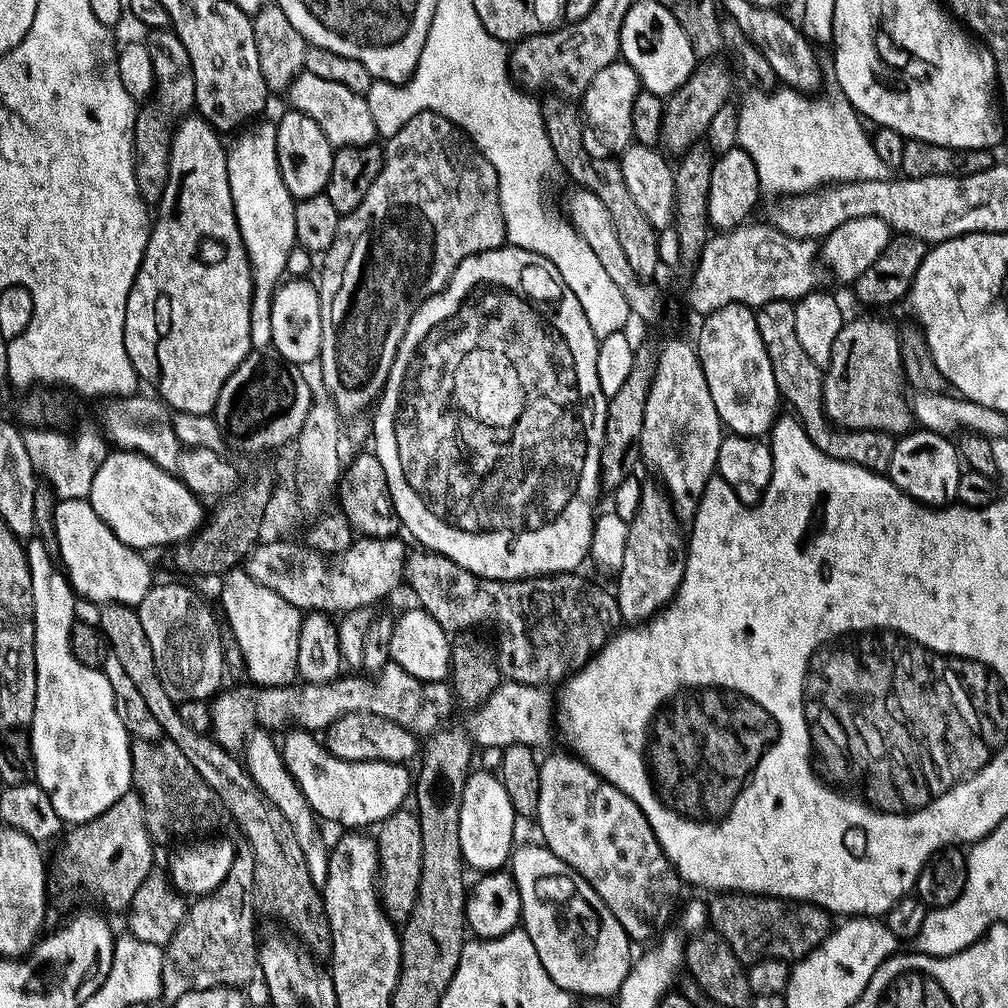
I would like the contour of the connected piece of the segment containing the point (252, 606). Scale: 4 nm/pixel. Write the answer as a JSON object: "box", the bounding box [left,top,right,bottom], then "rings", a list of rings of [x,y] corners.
{"box":[220,566,301,688],"rings":[[[237,566],[225,572],[220,584],[220,602],[225,616],[228,618],[228,628],[232,631],[235,647],[240,649],[242,668],[248,671],[251,683],[265,688],[289,685],[297,679],[296,663],[298,662],[298,638],[300,637],[301,609],[296,608],[286,598],[274,594],[262,582],[258,582],[243,567]]]}

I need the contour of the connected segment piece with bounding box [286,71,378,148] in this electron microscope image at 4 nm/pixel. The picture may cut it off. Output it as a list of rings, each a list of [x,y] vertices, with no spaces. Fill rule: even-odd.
[[[303,71],[292,79],[286,96],[292,99],[291,107],[295,111],[314,118],[314,122],[322,126],[322,134],[326,134],[328,141],[336,148],[362,146],[377,139],[378,133],[367,99],[359,92],[346,90],[346,86],[338,82],[330,82],[326,78],[318,78],[318,74]]]

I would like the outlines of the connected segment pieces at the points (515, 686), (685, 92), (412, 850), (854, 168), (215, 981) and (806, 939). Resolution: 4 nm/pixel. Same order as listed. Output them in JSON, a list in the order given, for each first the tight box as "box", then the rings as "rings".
[{"box":[466,679,554,748],"rings":[[[505,679],[484,699],[483,704],[466,723],[466,731],[473,745],[508,748],[512,744],[537,746],[544,744],[552,736],[552,712],[554,716],[554,696],[551,691],[534,684],[519,684],[516,680]]]},{"box":[660,62,732,154],"rings":[[[700,62],[692,69],[692,76],[678,91],[667,97],[660,131],[660,144],[668,154],[681,154],[708,135],[708,127],[716,120],[716,115],[724,108],[728,95],[732,92],[732,76],[728,68],[720,62]]]},{"box":[375,810,422,922],"rings":[[[399,810],[391,813],[379,825],[380,836],[375,837],[376,848],[380,851],[380,874],[378,887],[384,905],[384,913],[393,922],[403,922],[414,910],[418,898],[418,882],[422,878],[422,830],[420,817],[415,811]]]},{"box":[735,86,890,198],"rings":[[[787,86],[777,87],[777,92],[752,92],[740,104],[740,113],[736,116],[736,140],[735,143],[742,150],[746,150],[746,154],[750,154],[750,158],[754,158],[754,166],[758,166],[758,182],[760,183],[761,193],[772,195],[772,198],[783,198],[785,196],[801,196],[803,192],[814,192],[818,188],[824,187],[825,184],[849,184],[855,180],[887,180],[890,176],[890,170],[886,166],[886,162],[882,162],[882,158],[878,158],[878,154],[874,151],[872,145],[872,137],[866,131],[865,125],[862,123],[861,117],[855,108],[843,98],[837,100],[819,100],[821,97],[816,94],[805,94],[796,91],[794,88]]]},{"box":[162,850,258,1002],"rings":[[[251,850],[237,851],[234,862],[230,862],[230,871],[226,873],[226,878],[222,878],[222,882],[215,888],[213,892],[206,896],[199,897],[195,901],[196,904],[187,909],[183,922],[178,926],[178,930],[172,935],[172,940],[166,946],[166,955],[164,957],[164,969],[162,970],[162,982],[164,983],[163,999],[168,1002],[175,1002],[178,998],[182,998],[182,994],[193,992],[194,990],[206,990],[207,988],[240,988],[248,984],[252,979],[258,976],[258,935],[256,936],[256,920],[252,917],[252,908],[254,912],[254,897],[256,894],[256,883],[254,882],[254,854]]]},{"box":[707,892,834,966],"rings":[[[720,892],[713,896],[716,897],[707,901],[708,924],[718,934],[722,934],[722,938],[726,938],[730,950],[734,950],[734,954],[744,966],[766,958],[778,958],[789,962],[803,960],[830,935],[834,927],[833,917],[827,910],[805,900],[784,900],[780,896],[753,896],[750,892]]]}]

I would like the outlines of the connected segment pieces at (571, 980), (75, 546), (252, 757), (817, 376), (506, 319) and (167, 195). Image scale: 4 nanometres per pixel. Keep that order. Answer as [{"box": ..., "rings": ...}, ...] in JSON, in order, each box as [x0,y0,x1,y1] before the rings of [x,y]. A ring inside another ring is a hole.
[{"box":[510,843,634,997],"rings":[[[535,843],[524,844],[521,848],[519,845],[510,857],[510,875],[518,886],[520,919],[524,933],[528,935],[530,942],[534,942],[534,950],[538,950],[538,958],[546,974],[550,974],[550,978],[559,988],[581,997],[615,997],[634,961],[633,945],[626,930],[622,930],[618,918],[614,918],[606,902],[598,898],[598,894],[592,889],[590,882],[582,878],[582,874],[578,874],[569,864],[562,862],[562,858],[555,856],[543,843]]]},{"box":[53,499,154,607],"rings":[[[59,499],[53,512],[53,533],[58,542],[56,550],[69,584],[77,597],[96,603],[124,604],[137,607],[154,583],[149,564],[137,549],[126,546],[93,510],[92,504],[84,499]]]},{"box":[242,730,329,886],"rings":[[[253,730],[248,733],[242,749],[242,763],[254,783],[260,787],[262,795],[271,804],[278,806],[282,814],[286,814],[286,822],[290,822],[290,830],[294,830],[294,838],[298,838],[298,846],[302,846],[302,854],[306,854],[306,866],[310,870],[310,878],[316,885],[322,886],[326,882],[328,873],[329,841],[324,841],[324,836],[320,833],[321,821],[312,811],[310,802],[304,797],[294,777],[288,773],[277,741],[272,741],[268,736],[271,735],[264,730]]]},{"box":[755,300,897,473],"rings":[[[790,300],[765,302],[755,309],[758,322],[758,334],[762,334],[762,346],[766,346],[766,354],[770,358],[770,366],[774,370],[774,382],[778,386],[781,397],[786,401],[800,425],[806,430],[810,442],[835,460],[841,460],[854,466],[862,466],[871,472],[887,473],[890,458],[894,458],[894,446],[897,437],[889,432],[875,432],[857,428],[849,430],[839,427],[828,419],[824,412],[824,372],[814,362],[810,362],[806,350],[802,350],[802,342],[798,342],[798,334],[794,330],[795,303]]]},{"box":[370,246,608,580],"rings":[[[505,246],[474,254],[458,265],[448,280],[448,285],[442,291],[435,292],[430,298],[426,298],[420,303],[418,310],[412,315],[406,326],[406,334],[402,338],[394,362],[390,366],[390,374],[384,383],[384,391],[378,397],[378,403],[374,408],[376,417],[370,420],[370,440],[371,443],[376,443],[374,445],[376,457],[378,462],[382,462],[382,470],[386,470],[386,482],[390,490],[390,498],[394,502],[394,510],[398,514],[403,531],[405,533],[408,531],[420,543],[417,545],[423,546],[429,552],[442,554],[458,566],[491,580],[523,580],[529,576],[550,576],[557,572],[576,572],[579,569],[579,564],[584,559],[586,561],[589,559],[592,547],[592,526],[598,515],[596,495],[601,495],[602,492],[600,486],[600,451],[602,450],[602,438],[606,426],[606,406],[608,405],[608,397],[602,394],[602,386],[598,382],[597,347],[596,332],[590,330],[590,322],[586,322],[586,314],[582,310],[578,298],[574,298],[574,294],[568,289],[566,282],[562,282],[562,274],[558,274],[554,262],[550,262],[542,254],[534,254],[530,250]]]},{"box":[124,114,253,415],"rings":[[[189,114],[184,117],[172,133],[170,158],[168,159],[168,177],[166,190],[162,194],[158,211],[160,217],[155,217],[148,233],[148,245],[144,251],[144,261],[140,263],[138,274],[132,283],[130,294],[126,298],[126,322],[124,323],[124,341],[126,354],[130,354],[130,362],[134,366],[141,381],[157,384],[159,399],[176,412],[189,412],[190,414],[209,415],[215,409],[216,399],[230,374],[240,365],[241,360],[253,351],[250,342],[250,310],[252,309],[252,267],[242,242],[242,234],[236,225],[234,202],[230,198],[230,178],[228,177],[228,154],[226,144],[223,144],[221,133],[217,132],[199,114]]]}]

